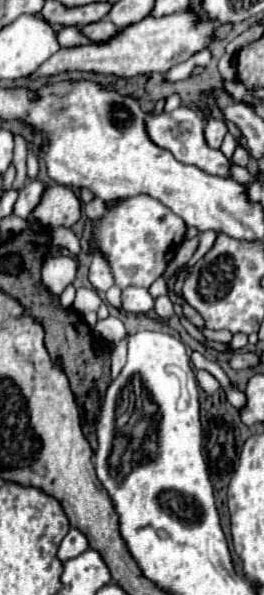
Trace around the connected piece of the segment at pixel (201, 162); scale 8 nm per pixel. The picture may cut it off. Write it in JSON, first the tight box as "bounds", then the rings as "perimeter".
{"bounds":[144,106,230,178],"perimeter":[[[180,106],[172,112],[160,112],[160,114],[148,112],[146,120],[144,120],[144,126],[146,126],[148,138],[152,138],[152,142],[156,146],[160,146],[164,150],[170,150],[174,154],[174,158],[180,160],[182,164],[192,164],[192,166],[208,172],[208,174],[228,178],[230,160],[220,150],[214,150],[206,144],[206,140],[204,140],[204,118],[196,110],[192,110],[188,106]]]}

